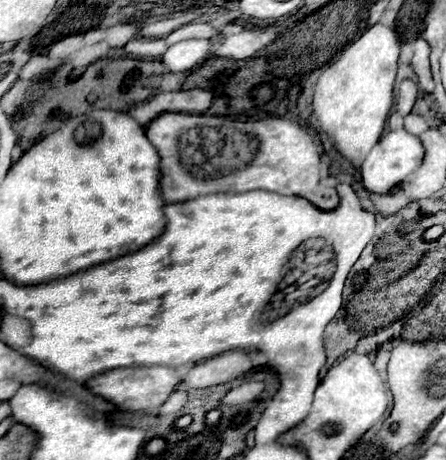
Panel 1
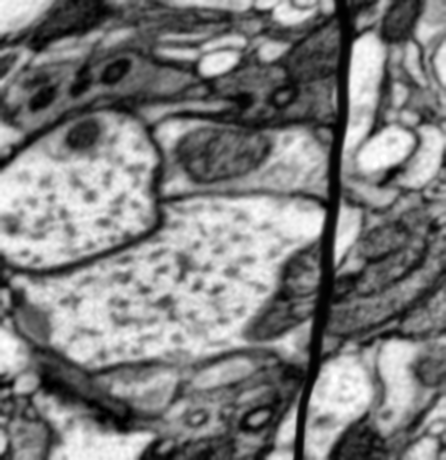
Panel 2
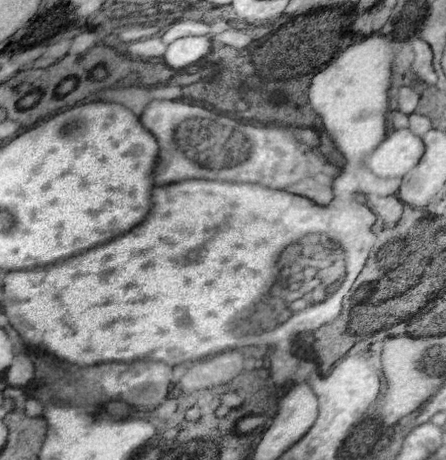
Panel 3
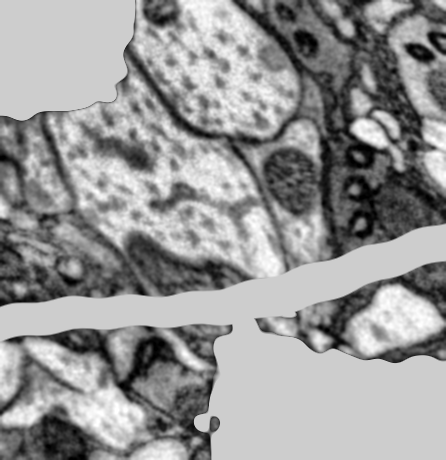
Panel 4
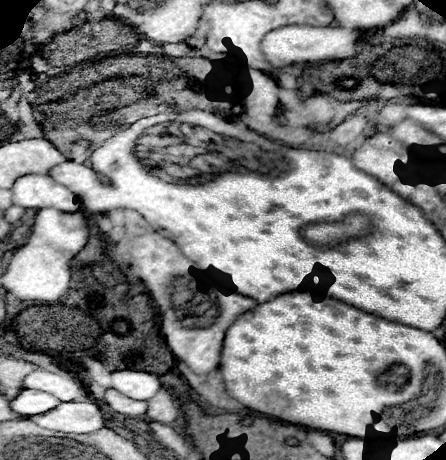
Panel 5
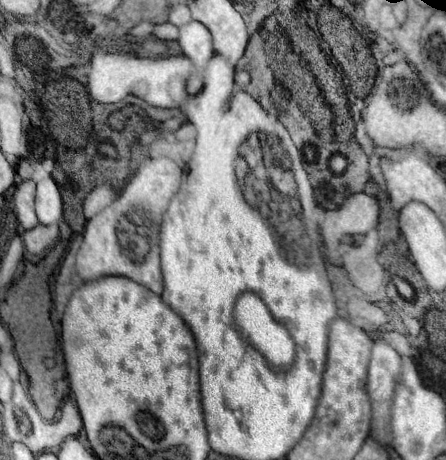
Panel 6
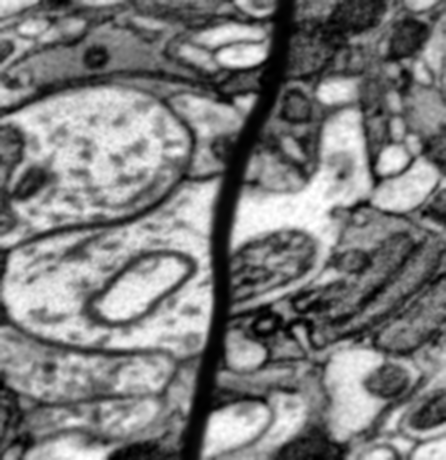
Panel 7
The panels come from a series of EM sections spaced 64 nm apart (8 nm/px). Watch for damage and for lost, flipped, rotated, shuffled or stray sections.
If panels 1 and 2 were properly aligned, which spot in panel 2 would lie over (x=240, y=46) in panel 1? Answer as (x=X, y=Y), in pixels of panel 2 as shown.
(x=270, y=55)

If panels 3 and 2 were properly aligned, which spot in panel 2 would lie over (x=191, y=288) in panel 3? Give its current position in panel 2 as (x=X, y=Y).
(x=196, y=293)

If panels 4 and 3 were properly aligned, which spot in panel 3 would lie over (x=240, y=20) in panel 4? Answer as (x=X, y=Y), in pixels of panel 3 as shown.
(x=20, y=143)

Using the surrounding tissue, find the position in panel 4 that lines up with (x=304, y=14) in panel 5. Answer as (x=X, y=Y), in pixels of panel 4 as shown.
(x=40, y=385)

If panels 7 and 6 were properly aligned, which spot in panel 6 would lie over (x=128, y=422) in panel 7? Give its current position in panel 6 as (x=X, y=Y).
(x=393, y=367)

